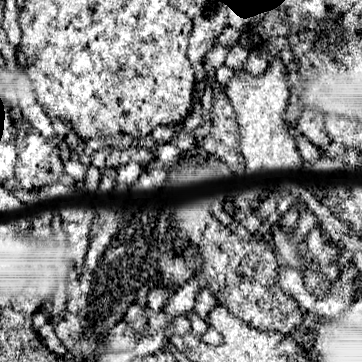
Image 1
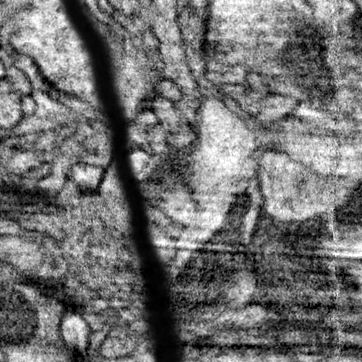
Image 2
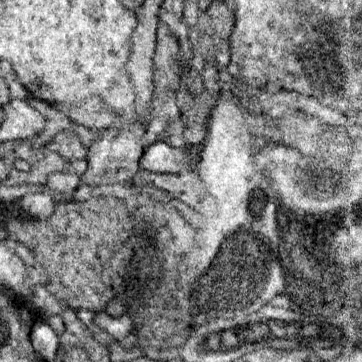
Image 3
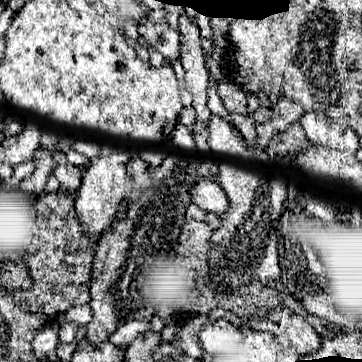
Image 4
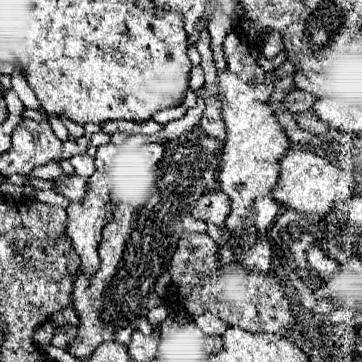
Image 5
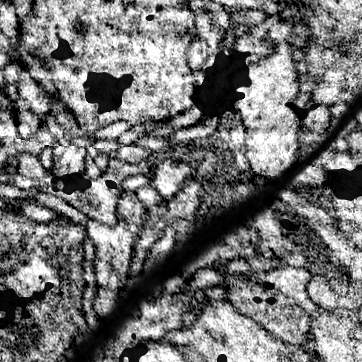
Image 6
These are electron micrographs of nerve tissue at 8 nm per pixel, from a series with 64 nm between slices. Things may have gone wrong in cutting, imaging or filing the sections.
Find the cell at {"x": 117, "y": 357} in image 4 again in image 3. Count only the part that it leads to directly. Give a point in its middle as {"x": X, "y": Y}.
{"x": 77, "y": 359}

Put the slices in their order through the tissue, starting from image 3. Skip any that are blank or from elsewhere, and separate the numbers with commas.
3, 2, 4, 5, 1, 6

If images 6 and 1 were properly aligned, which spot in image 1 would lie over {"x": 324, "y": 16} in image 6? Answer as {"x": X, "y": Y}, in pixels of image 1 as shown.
{"x": 314, "y": 3}

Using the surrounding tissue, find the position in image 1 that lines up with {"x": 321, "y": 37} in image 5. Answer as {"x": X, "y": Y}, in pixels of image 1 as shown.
{"x": 323, "y": 51}

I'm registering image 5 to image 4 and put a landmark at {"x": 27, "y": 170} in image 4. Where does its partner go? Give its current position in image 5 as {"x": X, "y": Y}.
{"x": 21, "y": 180}

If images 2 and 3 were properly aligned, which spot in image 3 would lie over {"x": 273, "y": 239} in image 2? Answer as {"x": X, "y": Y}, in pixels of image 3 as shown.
{"x": 294, "y": 232}

